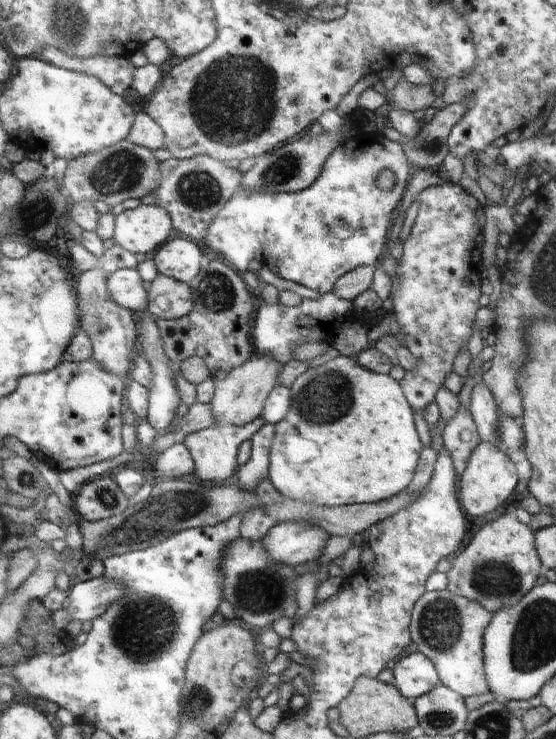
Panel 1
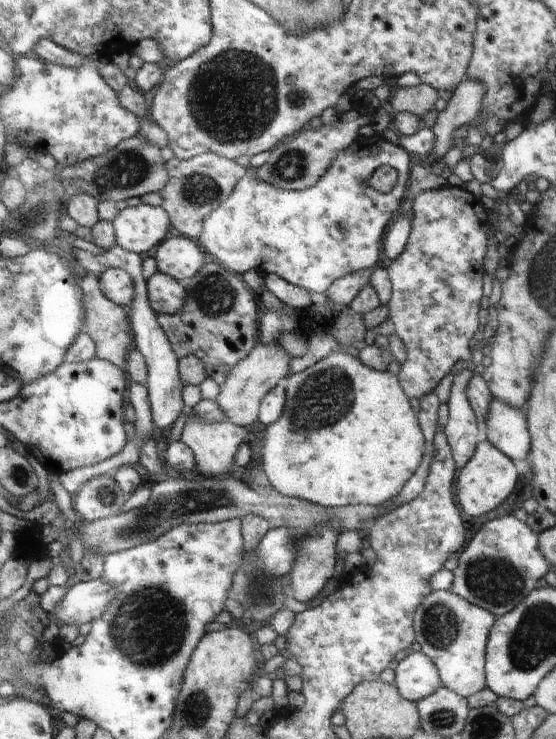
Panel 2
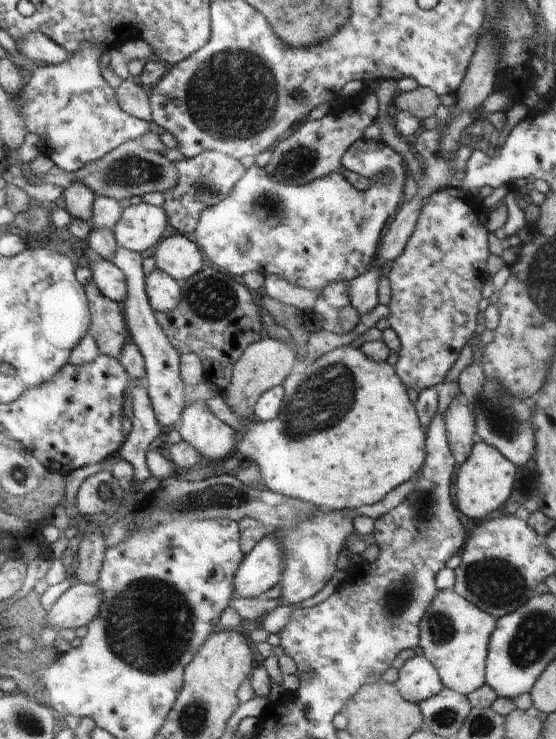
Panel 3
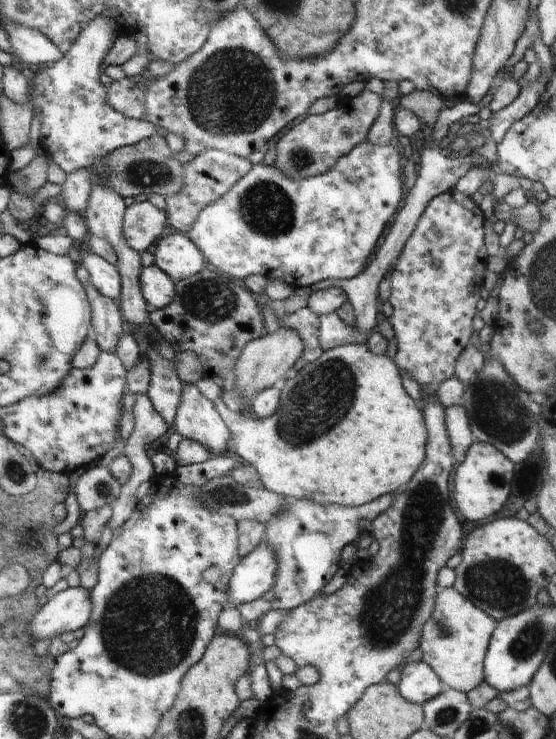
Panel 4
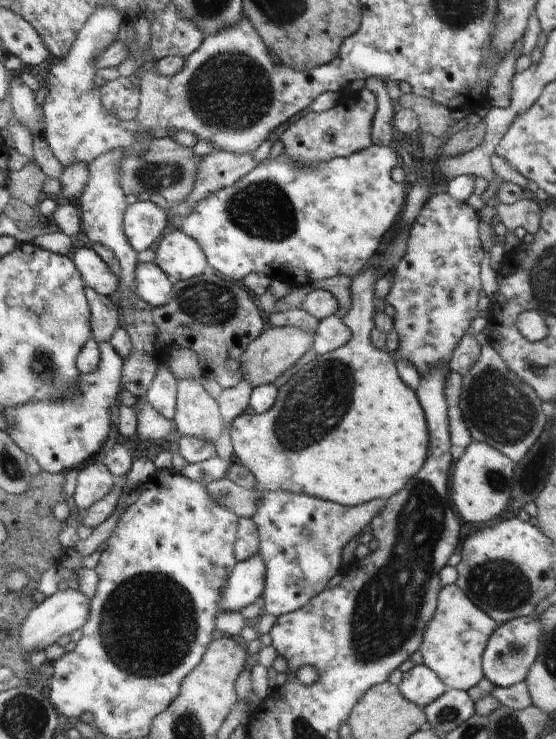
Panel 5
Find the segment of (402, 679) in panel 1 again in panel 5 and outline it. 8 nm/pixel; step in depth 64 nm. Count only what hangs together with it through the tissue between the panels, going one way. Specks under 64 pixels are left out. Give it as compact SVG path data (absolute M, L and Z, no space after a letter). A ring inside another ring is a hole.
M420 664L414 665L403 675L399 689L404 698L418 706L426 707L443 696L446 684L430 667Z

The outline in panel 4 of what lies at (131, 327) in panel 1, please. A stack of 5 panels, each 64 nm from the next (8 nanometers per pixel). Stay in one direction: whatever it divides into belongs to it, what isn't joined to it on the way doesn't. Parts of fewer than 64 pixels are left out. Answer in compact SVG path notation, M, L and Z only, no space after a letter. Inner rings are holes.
M92 284L86 287L93 308L93 330L89 338L95 340L103 351L118 352L118 342L124 334L130 332L124 302L108 298L108 295Z

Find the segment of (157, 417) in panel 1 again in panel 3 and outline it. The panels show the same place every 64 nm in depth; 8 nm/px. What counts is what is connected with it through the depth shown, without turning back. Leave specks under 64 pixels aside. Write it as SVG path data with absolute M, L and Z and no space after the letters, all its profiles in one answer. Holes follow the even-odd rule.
M120 247L113 260L126 273L128 290L130 290L125 305L128 306L128 324L132 330L134 340L140 345L147 360L148 376L145 381L149 390L158 418L162 426L174 426L182 422L184 410L188 410L188 394L190 386L184 380L183 358L184 354L175 347L175 343L168 338L167 331L156 316L157 310L150 300L147 277L144 272L144 254Z

